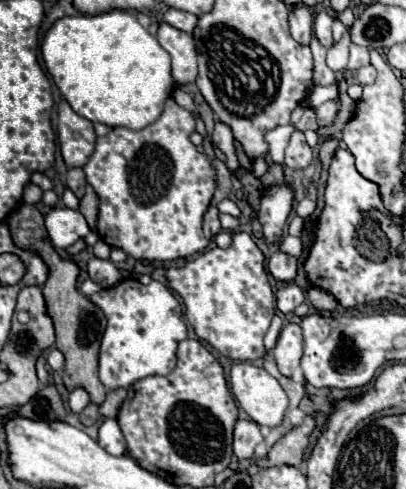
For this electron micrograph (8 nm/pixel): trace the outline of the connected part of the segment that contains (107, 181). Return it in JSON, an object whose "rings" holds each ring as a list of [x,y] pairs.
{"rings":[[[168,98],[164,110],[156,122],[142,130],[112,128],[106,136],[96,140],[96,148],[90,160],[84,164],[86,180],[100,198],[98,234],[116,248],[122,248],[136,260],[176,260],[202,252],[208,246],[208,238],[202,234],[202,216],[212,200],[216,178],[210,160],[196,150],[188,134],[194,130],[194,118],[188,110],[178,106],[174,98]]]}

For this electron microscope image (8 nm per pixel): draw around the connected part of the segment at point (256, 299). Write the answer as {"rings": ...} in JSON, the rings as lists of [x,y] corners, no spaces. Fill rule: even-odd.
{"rings":[[[238,232],[228,248],[216,246],[182,268],[166,270],[166,280],[184,300],[186,318],[200,340],[232,360],[256,362],[266,356],[264,334],[276,312],[276,298],[268,280],[266,258],[250,234]]]}

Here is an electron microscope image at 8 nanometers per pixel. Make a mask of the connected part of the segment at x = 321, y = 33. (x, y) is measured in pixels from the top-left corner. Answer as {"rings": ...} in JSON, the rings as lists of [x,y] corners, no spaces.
{"rings":[[[326,10],[318,12],[314,18],[314,36],[320,40],[320,44],[324,48],[330,48],[334,44],[332,42],[332,22],[334,22],[334,18]]]}

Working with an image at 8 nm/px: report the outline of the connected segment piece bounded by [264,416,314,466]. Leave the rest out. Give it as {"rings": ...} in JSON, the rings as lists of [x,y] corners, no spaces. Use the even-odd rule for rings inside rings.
{"rings":[[[306,416],[300,426],[292,428],[286,436],[282,436],[272,446],[272,450],[268,452],[268,456],[264,460],[266,466],[282,466],[282,464],[298,466],[304,456],[304,450],[308,446],[308,436],[312,430],[314,430],[314,418]]]}

